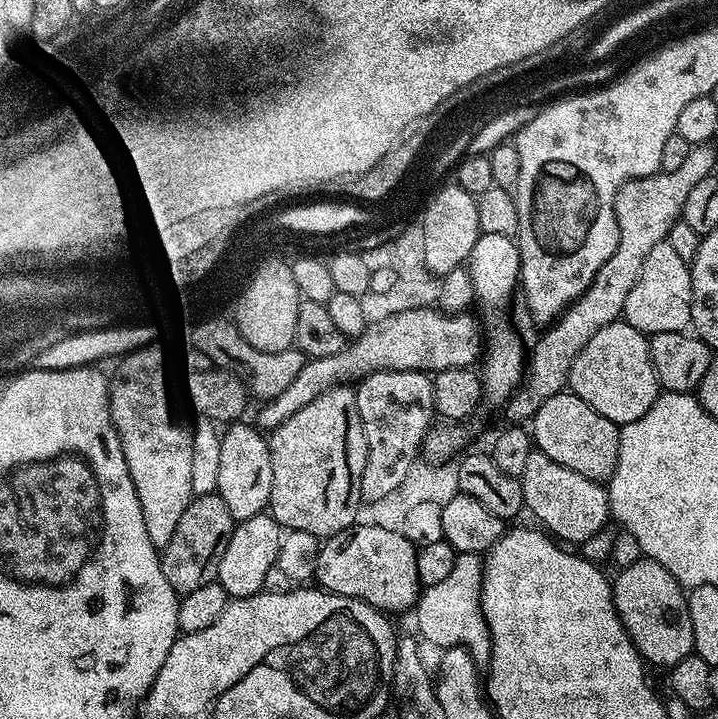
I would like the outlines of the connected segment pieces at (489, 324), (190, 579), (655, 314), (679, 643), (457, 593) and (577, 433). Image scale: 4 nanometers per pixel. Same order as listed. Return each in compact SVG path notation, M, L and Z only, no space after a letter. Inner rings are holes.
M482 234L474 246L467 270L472 276L475 303L479 306L482 317L482 365L479 369L480 380L484 384L483 399L497 406L507 404L510 397L520 387L526 371L526 344L520 341L518 333L508 321L508 303L512 300L512 291L517 291L520 283L520 246L513 237L502 234Z
M216 493L197 496L182 510L182 519L178 521L170 542L160 552L162 574L166 574L166 582L178 594L201 589L207 583L216 580L218 566L222 562L222 554L226 554L226 546L230 542L230 534L234 521L230 510L226 510L226 502Z
M668 243L654 246L646 262L642 265L642 274L634 282L634 290L626 297L626 306L622 319L640 332L653 334L660 331L683 332L692 323L690 302L692 301L692 269L689 261L674 250Z
M639 558L628 564L612 580L614 606L620 615L622 626L632 639L632 645L640 651L649 665L657 664L670 670L682 658L693 655L694 630L690 626L690 610L685 589L666 566L651 558Z
M459 553L454 568L442 582L425 587L414 605L419 635L437 644L437 649L466 648L477 665L487 665L492 646L488 628L480 612L480 583L484 577L484 560L477 553Z
M565 390L554 394L554 398L546 398L530 421L530 431L535 447L554 458L554 462L591 480L612 479L618 462L620 428L610 418L602 418L598 410L586 406L573 392Z

